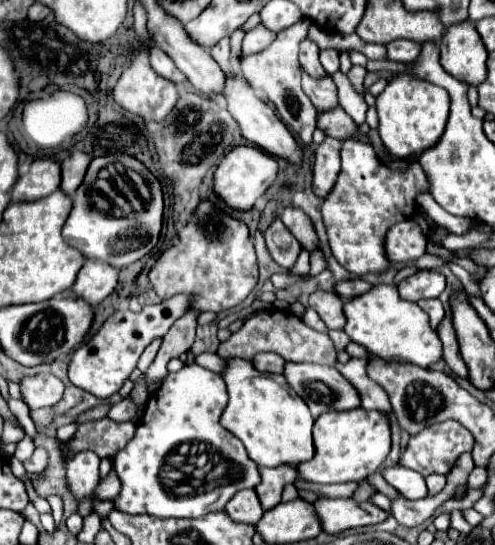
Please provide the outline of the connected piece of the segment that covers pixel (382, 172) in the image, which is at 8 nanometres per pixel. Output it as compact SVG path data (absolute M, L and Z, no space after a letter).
M344 141L340 155L342 171L322 205L332 255L352 275L380 275L390 267L384 249L386 231L394 223L416 215L416 199L420 193L430 193L430 183L418 161L412 161L406 169L390 169L376 157L370 145L360 141Z

